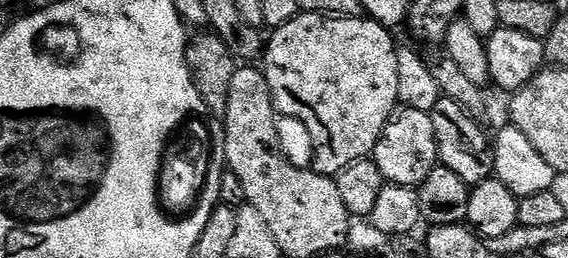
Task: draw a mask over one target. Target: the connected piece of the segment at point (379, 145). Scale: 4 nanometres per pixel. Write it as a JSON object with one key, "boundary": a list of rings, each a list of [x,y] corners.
{"boundary":[[[401,106],[395,108],[376,142],[372,159],[376,162],[385,183],[417,188],[440,164],[436,130],[432,126],[430,113]]]}

